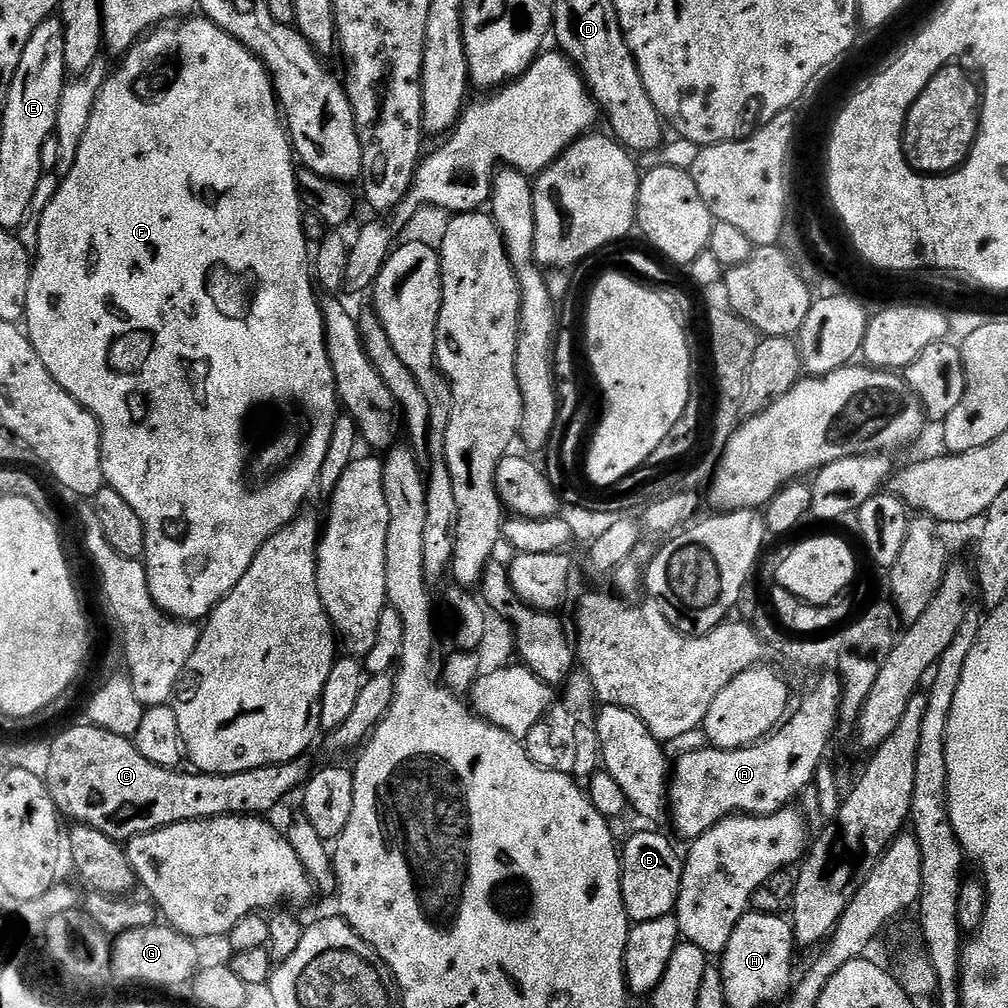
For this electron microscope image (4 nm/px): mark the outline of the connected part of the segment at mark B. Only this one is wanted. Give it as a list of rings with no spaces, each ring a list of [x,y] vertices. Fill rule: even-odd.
[[[636,832],[629,838],[625,844],[622,844],[622,855],[620,856],[620,889],[622,890],[622,902],[624,909],[632,924],[641,924],[642,922],[654,922],[654,918],[662,918],[663,916],[673,915],[676,911],[676,903],[678,902],[678,890],[682,886],[682,870],[684,862],[681,853],[676,853],[676,848],[663,836],[660,832]]]

